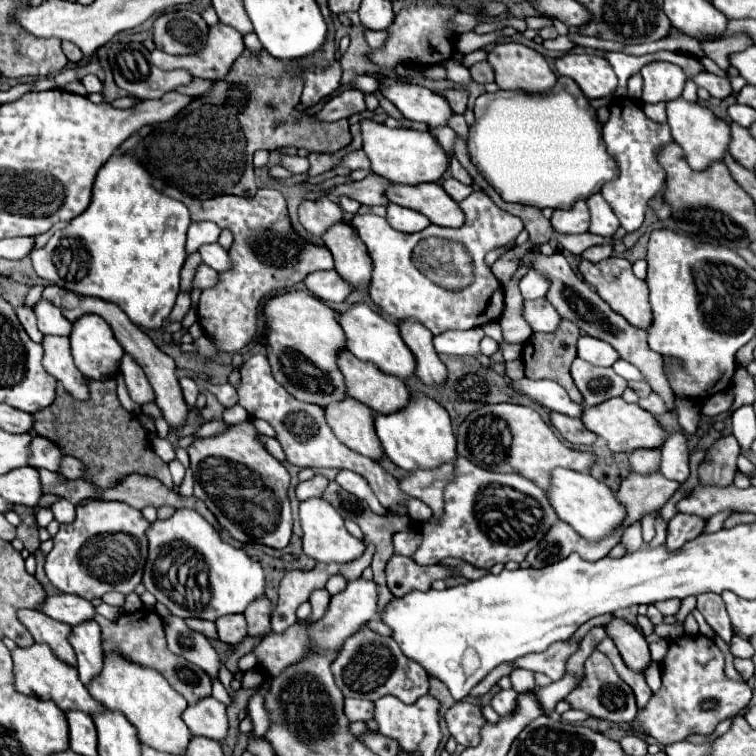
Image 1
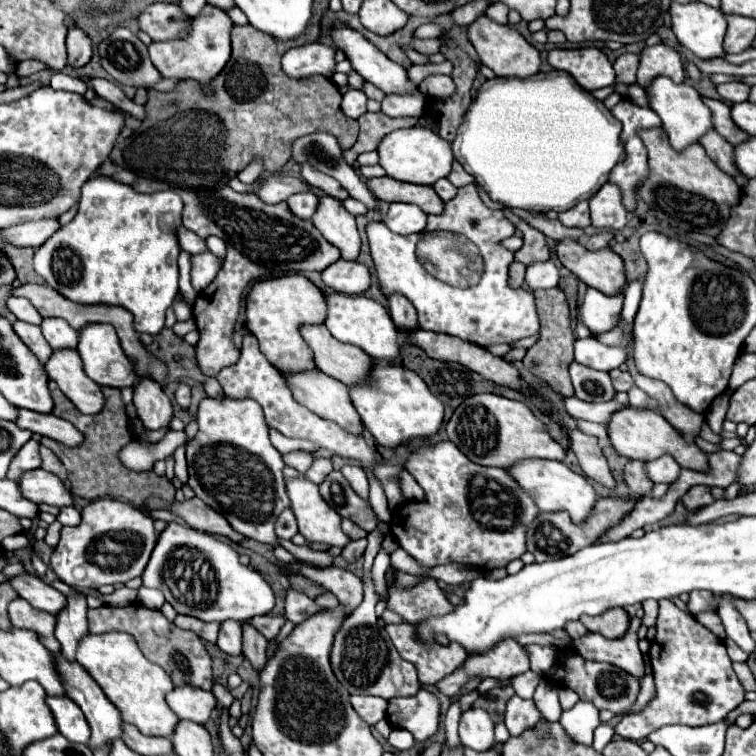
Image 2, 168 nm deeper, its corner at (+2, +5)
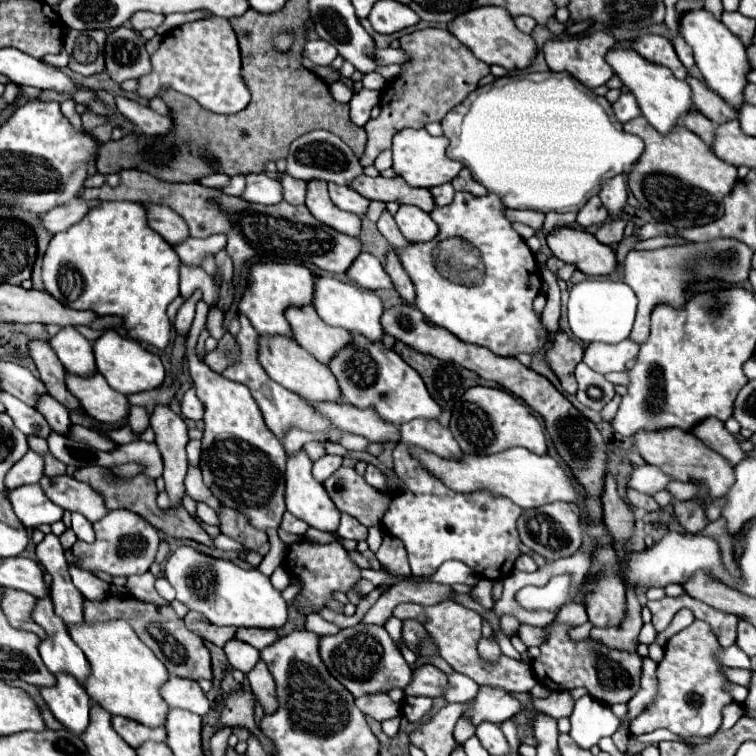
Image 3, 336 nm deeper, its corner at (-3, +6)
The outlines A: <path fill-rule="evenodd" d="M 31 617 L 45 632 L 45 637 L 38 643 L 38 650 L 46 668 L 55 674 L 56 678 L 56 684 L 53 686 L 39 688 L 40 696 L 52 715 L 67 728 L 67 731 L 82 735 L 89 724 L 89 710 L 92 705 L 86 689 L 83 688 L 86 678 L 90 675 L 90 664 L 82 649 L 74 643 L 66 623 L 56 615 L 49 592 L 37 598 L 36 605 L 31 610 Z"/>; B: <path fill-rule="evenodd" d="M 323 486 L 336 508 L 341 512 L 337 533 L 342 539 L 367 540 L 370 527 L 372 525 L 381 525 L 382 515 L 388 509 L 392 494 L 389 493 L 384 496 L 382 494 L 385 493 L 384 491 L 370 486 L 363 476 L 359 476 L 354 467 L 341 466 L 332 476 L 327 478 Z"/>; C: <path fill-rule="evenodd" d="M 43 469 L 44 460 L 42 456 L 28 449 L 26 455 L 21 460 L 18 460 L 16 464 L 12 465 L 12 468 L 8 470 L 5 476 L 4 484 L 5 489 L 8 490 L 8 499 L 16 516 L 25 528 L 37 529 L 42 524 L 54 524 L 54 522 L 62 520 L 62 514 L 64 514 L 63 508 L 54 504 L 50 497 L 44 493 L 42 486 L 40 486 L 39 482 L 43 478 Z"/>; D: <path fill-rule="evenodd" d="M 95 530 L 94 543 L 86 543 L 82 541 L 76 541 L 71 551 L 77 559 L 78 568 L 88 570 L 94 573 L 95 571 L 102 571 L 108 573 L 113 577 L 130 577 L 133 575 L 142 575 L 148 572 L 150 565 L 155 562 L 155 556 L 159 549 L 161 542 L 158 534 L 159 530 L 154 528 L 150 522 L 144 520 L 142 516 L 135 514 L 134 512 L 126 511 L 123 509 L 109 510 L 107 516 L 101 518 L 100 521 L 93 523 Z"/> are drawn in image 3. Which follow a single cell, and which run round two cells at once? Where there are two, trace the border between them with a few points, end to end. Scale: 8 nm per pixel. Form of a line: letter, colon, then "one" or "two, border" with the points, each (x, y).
A: two, border (55, 675), (59, 673), (70, 674), (83, 684)
B: two, border (341, 513), (349, 513), (369, 528)
C: two, border (38, 483), (20, 485), (8, 490)
D: one

